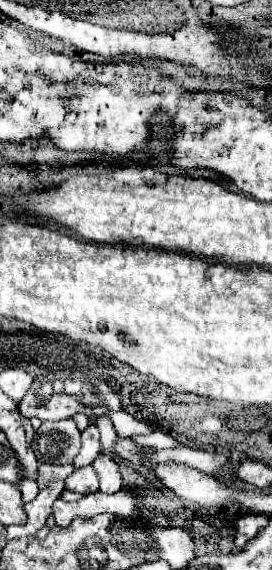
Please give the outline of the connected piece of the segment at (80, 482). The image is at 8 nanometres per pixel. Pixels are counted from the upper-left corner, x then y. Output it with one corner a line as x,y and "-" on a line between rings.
86,465
86,467
76,469
66,479
66,489
68,491
74,491
74,493
82,493
82,495
96,493
98,491
98,475
96,475
94,467
92,465

